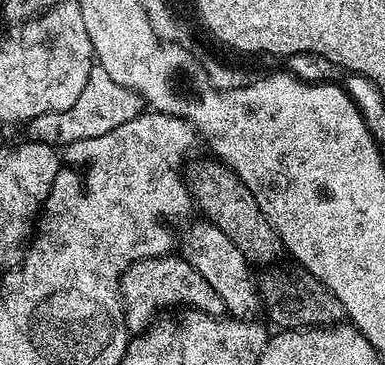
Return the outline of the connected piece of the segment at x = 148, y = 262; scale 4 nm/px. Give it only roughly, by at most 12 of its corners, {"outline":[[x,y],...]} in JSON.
{"outline":[[177,254],[121,276],[133,334],[164,308],[225,312],[207,278]]}

